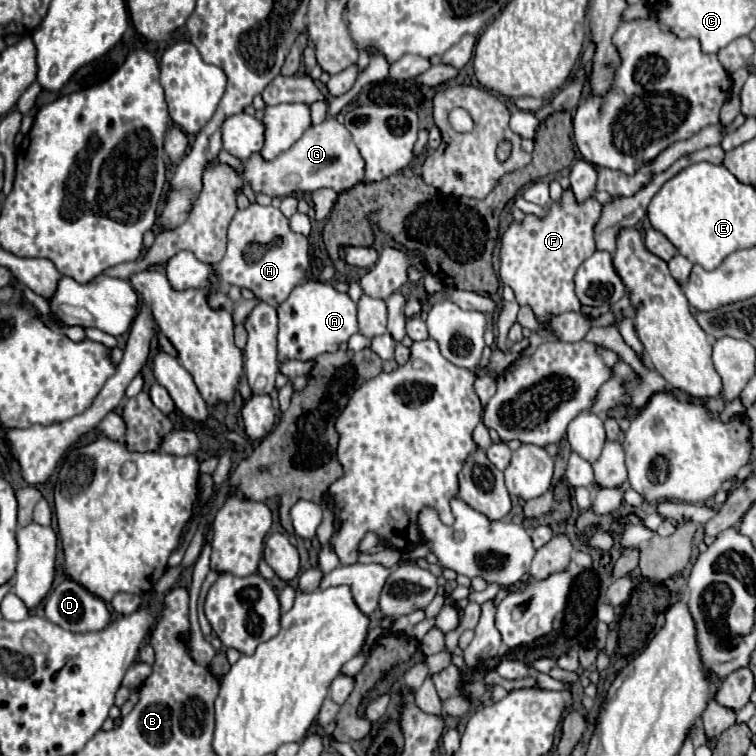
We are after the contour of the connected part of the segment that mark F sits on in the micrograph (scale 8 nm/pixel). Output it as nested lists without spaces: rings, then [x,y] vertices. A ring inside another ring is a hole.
[[[568,188],[562,192],[560,202],[550,202],[546,216],[526,214],[522,222],[512,224],[500,238],[500,280],[514,290],[520,306],[530,306],[538,320],[550,314],[562,314],[568,310],[580,312],[580,300],[574,292],[574,274],[578,266],[594,254],[594,226],[600,220],[602,204],[590,196],[584,202],[574,198]]]

